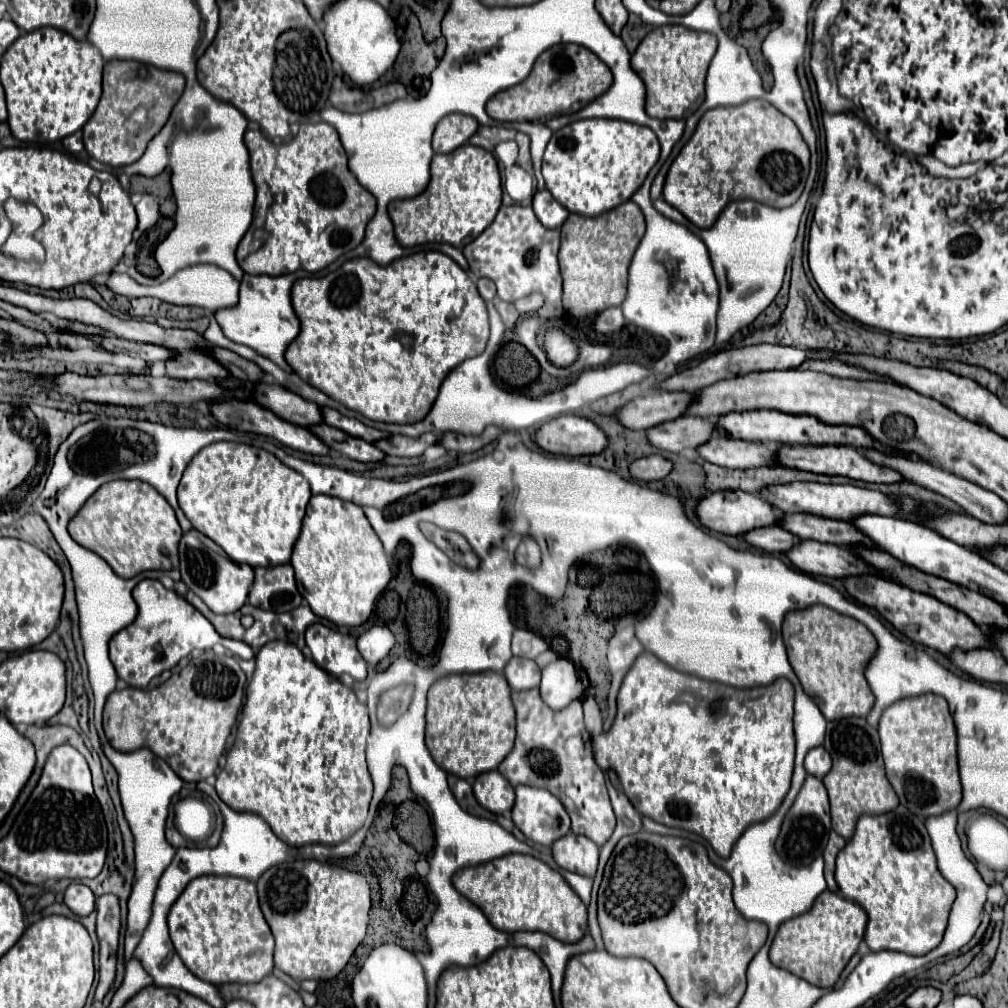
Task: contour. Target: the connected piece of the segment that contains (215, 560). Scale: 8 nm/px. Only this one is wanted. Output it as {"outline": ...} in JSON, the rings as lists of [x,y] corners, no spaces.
{"outline":[[[196,529],[184,533],[180,541],[180,573],[188,589],[194,591],[214,613],[238,611],[246,603],[250,585],[254,581],[254,571],[250,565],[234,563],[220,545]]]}

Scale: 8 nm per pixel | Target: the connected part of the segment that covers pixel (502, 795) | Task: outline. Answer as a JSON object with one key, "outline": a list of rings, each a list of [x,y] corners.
{"outline":[[[498,771],[478,775],[474,781],[474,795],[484,809],[496,815],[508,813],[514,805],[514,787]]]}

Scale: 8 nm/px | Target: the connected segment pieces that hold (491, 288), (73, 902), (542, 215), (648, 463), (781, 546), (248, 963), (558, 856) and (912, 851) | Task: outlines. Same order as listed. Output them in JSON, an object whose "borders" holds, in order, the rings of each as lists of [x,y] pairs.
{"borders":[[[[484,277],[484,279],[478,279],[478,291],[480,291],[480,295],[486,299],[486,301],[492,301],[494,297],[496,297],[496,285],[488,279],[488,277]]],[[[72,883],[66,893],[64,893],[64,903],[80,917],[90,915],[94,911],[94,893],[90,891],[90,887],[82,885],[82,883]]],[[[536,191],[532,209],[546,229],[558,229],[570,215],[570,211],[550,195],[550,191]]],[[[650,455],[644,459],[636,459],[630,465],[630,473],[644,481],[658,481],[664,479],[672,471],[672,461],[664,459],[662,455]]],[[[766,527],[766,529],[754,529],[750,533],[744,535],[744,539],[748,539],[754,547],[760,547],[768,553],[786,553],[790,551],[794,545],[800,543],[800,537],[786,531],[784,527]]],[[[202,875],[190,881],[170,909],[168,927],[176,953],[202,981],[258,983],[274,969],[274,937],[260,911],[256,883],[248,879]]],[[[568,833],[566,837],[560,837],[552,845],[552,853],[556,863],[562,869],[594,877],[598,867],[598,845],[590,841],[588,837]]],[[[902,805],[886,815],[862,815],[856,833],[836,859],[836,883],[842,895],[868,913],[864,941],[872,951],[892,949],[926,955],[944,937],[956,889],[936,867],[936,855],[924,821]]]]}

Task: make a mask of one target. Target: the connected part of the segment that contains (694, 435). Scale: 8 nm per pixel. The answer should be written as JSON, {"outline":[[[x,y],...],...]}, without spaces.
{"outline":[[[686,415],[646,431],[650,443],[656,449],[670,453],[680,453],[684,449],[698,449],[698,445],[710,441],[714,433],[716,433],[716,421],[704,417],[686,417]]]}

